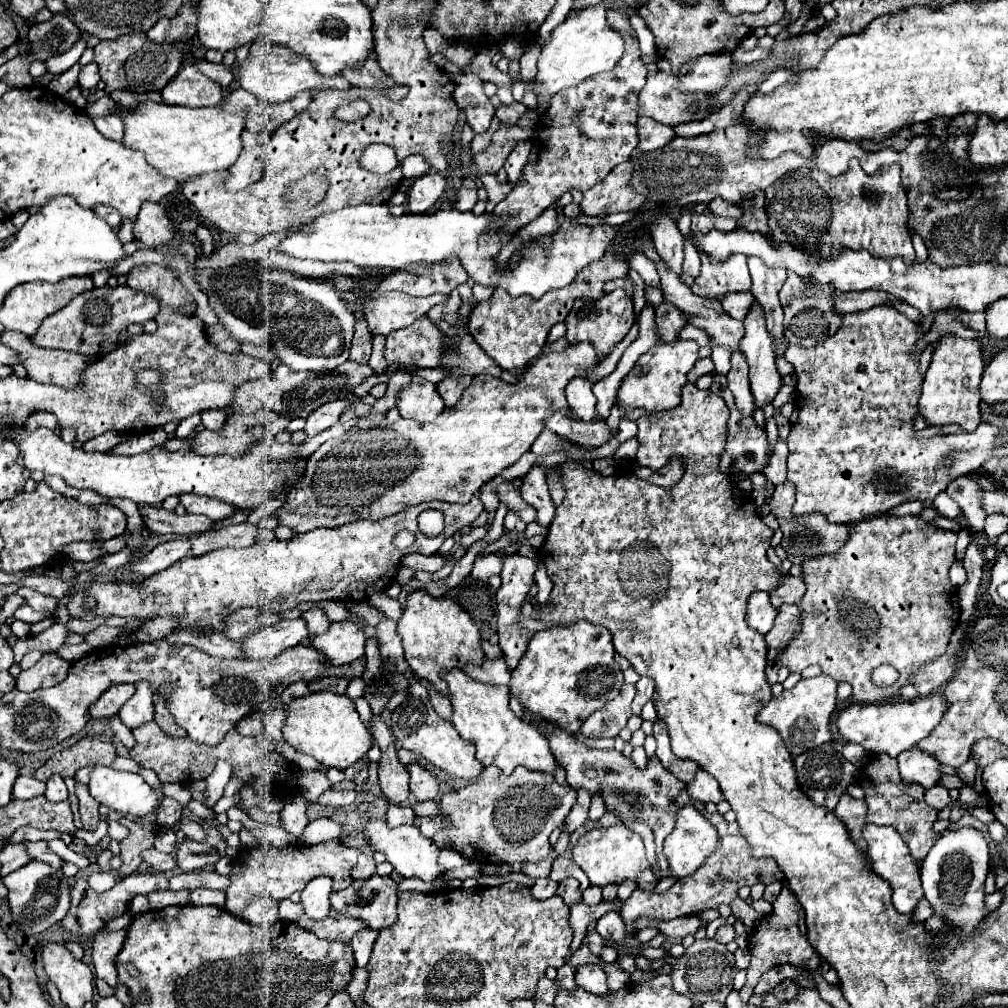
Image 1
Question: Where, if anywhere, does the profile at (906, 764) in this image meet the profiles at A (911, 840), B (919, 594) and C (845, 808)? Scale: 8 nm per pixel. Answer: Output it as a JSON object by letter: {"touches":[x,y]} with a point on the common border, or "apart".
{"A":{"touches":[908,780]},"B":"apart","C":"apart"}

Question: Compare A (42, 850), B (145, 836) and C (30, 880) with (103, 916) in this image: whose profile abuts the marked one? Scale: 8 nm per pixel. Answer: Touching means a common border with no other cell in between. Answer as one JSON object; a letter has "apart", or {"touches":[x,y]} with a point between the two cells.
{"A":"apart","B":{"touches":[127,875]},"C":{"touches":[70,904]}}

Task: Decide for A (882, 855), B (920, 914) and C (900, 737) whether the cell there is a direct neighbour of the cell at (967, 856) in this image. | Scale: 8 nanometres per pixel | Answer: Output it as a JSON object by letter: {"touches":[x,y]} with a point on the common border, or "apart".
{"A":{"touches":[920,880]},"B":{"touches":[930,904]},"C":"apart"}

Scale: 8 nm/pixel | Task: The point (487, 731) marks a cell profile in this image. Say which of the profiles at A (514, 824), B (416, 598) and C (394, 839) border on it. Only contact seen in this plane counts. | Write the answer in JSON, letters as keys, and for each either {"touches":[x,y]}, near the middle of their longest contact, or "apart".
{"A":{"touches":[517,767]},"B":{"touches":[447,681]},"C":"apart"}

